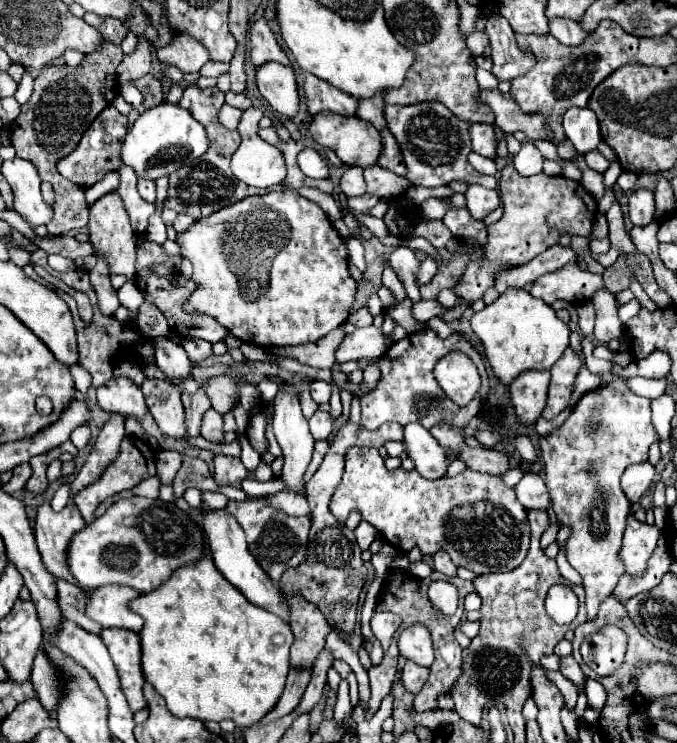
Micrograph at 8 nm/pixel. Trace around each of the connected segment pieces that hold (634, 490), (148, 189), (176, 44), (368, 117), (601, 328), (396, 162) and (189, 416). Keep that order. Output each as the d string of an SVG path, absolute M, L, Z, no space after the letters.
M650 461L630 465L622 475L622 489L628 495L628 499L632 499L634 503L640 501L640 497L650 489L654 475L656 475L656 469Z
M138 177L138 193L146 201L156 201L156 185L154 185L154 181L146 179L146 177Z
M186 35L174 37L172 45L164 49L164 59L170 65L176 65L184 73L198 73L200 67L210 59L208 51Z
M376 93L374 97L370 97L370 99L358 99L358 117L360 119L364 119L364 121L368 121L368 123L372 123L376 129L380 129L380 127L384 127L386 125L386 121L384 121L384 99L382 99L382 95L380 93Z
M598 289L590 299L596 311L596 327L594 327L594 339L600 343L608 343L610 339L620 339L622 335L622 323L618 317L618 307L616 299L610 291Z
M384 127L384 129L380 129L380 137L382 137L382 151L380 151L380 157L378 157L378 165L404 177L406 167L404 167L400 147L398 147L394 135Z
M198 389L194 395L182 393L182 403L186 409L186 435L198 437L202 427L202 415L210 409L210 399L204 395L202 389Z

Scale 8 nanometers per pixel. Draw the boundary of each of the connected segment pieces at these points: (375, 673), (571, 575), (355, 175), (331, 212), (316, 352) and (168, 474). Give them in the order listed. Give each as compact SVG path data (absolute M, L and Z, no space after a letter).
M394 639L388 653L384 653L384 659L380 661L380 665L374 665L372 669L368 669L372 699L370 699L370 711L366 713L366 719L370 719L378 711L382 699L388 695L390 683L396 675L396 663L398 663L398 647L396 647L396 639Z
M566 543L562 545L562 549L560 549L560 553L558 553L558 557L556 557L556 563L558 563L558 569L560 569L560 573L570 581L570 583L582 583L582 579L580 579L580 573L568 563L568 559L566 559Z
M350 167L350 169L342 175L340 187L342 187L342 193L344 193L346 197L362 195L362 193L366 191L366 181L364 181L364 175L362 175L362 167Z
M304 189L304 191L298 191L298 193L304 195L304 197L308 197L308 199L314 199L314 203L318 203L332 221L338 221L338 219L344 217L344 213L340 211L338 203L330 195L324 195L322 191L312 191L312 189Z
M338 327L336 331L330 331L326 337L322 337L316 343L308 343L308 345L298 345L298 347L274 347L272 353L276 355L284 355L284 357L294 357L306 365L312 367L320 367L320 369L332 369L334 367L334 353L336 347L342 343L344 339L344 329Z
M170 449L158 451L158 455L156 455L156 475L158 475L162 485L172 484L180 469L180 463L182 463L182 455L178 451L170 451Z

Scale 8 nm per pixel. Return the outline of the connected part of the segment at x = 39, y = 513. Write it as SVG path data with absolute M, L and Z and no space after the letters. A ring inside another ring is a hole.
M68 499L66 507L60 513L50 507L50 501L44 501L36 509L34 537L42 555L42 563L52 575L72 583L76 581L72 575L68 575L68 567L64 567L64 547L68 547L72 531L78 531L80 527L84 527L84 519L72 499Z

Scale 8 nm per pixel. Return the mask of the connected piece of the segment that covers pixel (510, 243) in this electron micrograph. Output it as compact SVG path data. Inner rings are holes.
M506 165L500 171L498 185L504 215L500 221L488 225L488 247L484 247L486 261L470 263L460 283L454 287L454 293L468 303L480 299L484 291L492 287L492 279L500 265L526 263L528 259L556 245L564 235L592 237L598 203L592 199L592 195L588 195L588 191L584 191L580 183L572 183L572 179L566 177L550 177L544 173L524 177L514 169L514 165Z

